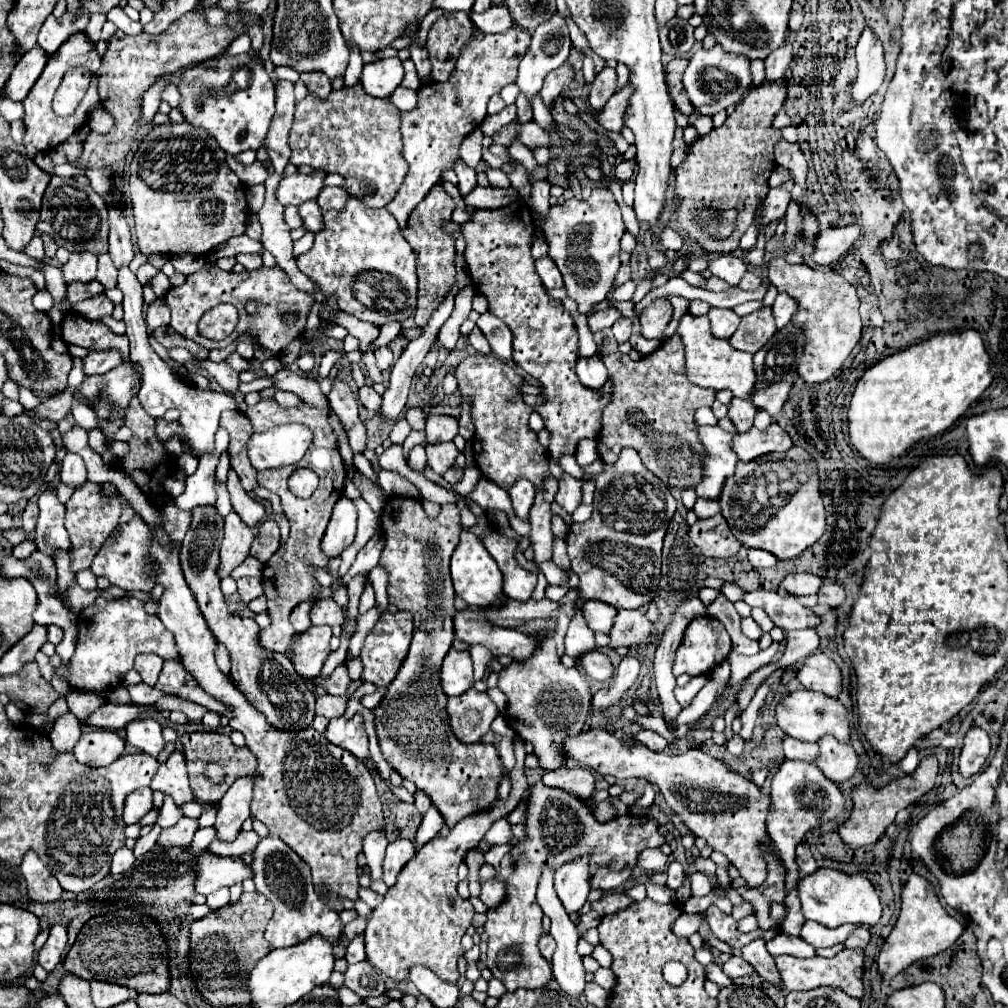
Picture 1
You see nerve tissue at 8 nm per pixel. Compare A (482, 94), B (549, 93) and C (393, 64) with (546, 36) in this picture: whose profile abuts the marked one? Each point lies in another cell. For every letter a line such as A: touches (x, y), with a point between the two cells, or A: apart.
A: touches (522, 58)
B: touches (548, 74)
C: apart

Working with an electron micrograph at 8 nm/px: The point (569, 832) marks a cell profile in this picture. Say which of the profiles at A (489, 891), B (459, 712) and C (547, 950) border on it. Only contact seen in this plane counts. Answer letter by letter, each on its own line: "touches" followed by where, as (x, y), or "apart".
A: touches (502, 900)
B: apart
C: touches (540, 950)

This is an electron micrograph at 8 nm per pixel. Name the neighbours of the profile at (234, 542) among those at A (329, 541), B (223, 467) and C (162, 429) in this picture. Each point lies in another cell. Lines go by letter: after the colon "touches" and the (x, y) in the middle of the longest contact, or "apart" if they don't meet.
A: apart
B: apart
C: apart

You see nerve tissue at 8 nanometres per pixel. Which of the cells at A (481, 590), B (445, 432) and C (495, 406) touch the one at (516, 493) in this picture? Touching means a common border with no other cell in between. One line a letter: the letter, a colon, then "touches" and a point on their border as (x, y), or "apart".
A: apart
B: apart
C: touches (526, 479)

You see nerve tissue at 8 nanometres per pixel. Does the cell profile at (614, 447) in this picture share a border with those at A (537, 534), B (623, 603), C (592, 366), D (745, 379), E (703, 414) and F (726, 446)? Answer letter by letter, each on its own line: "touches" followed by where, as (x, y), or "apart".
A: apart
B: touches (643, 464)
C: touches (605, 366)
D: touches (685, 368)
E: touches (694, 414)
F: touches (704, 457)

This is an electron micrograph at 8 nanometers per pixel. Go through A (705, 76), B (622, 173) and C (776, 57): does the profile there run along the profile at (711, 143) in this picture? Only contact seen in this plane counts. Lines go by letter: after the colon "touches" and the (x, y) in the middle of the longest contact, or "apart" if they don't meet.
A: touches (741, 99)
B: apart
C: touches (774, 81)

